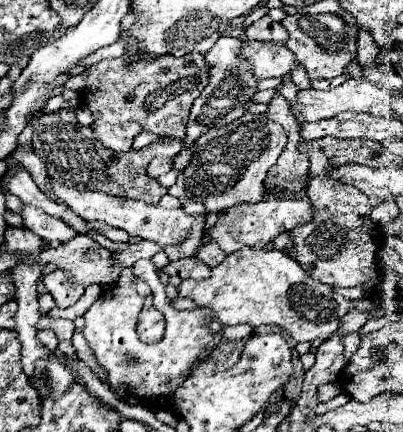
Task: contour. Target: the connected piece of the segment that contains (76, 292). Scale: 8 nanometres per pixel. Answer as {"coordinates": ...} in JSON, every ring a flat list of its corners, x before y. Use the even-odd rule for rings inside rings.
{"coordinates":[[55,270,55,272,51,272,43,278,43,284,45,284,47,292,53,296,55,304,59,308,73,306,85,292,85,288,81,284,71,284,69,278,71,276,65,270]]}

